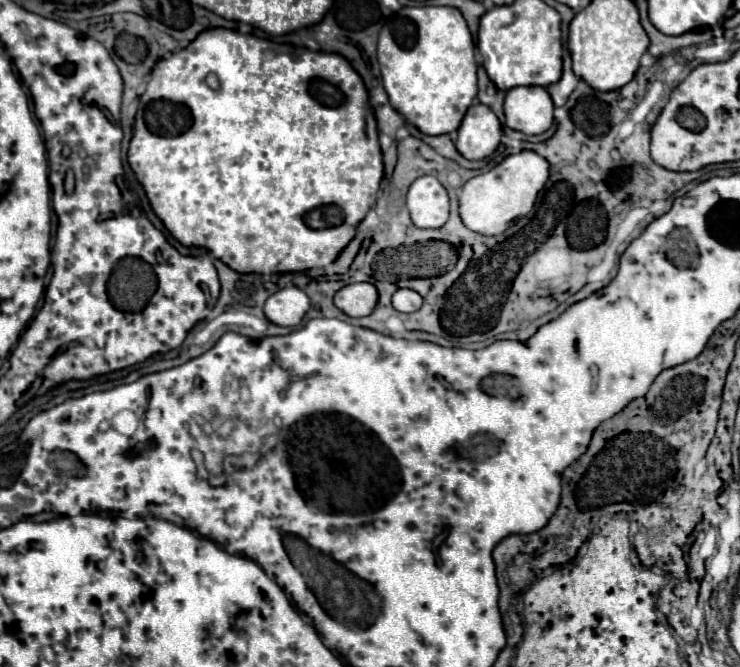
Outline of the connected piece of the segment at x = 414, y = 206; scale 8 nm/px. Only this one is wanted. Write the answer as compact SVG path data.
M420 176L408 190L408 210L418 228L440 228L448 220L448 192L438 178Z

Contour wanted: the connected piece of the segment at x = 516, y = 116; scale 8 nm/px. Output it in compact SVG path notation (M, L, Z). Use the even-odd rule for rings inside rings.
M518 86L506 94L506 126L524 134L542 134L552 126L552 98L542 86Z

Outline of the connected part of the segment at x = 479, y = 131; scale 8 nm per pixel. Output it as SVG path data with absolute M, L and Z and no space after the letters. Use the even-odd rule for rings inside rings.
M472 104L458 128L458 150L468 160L490 156L500 144L502 128L496 114L484 104Z

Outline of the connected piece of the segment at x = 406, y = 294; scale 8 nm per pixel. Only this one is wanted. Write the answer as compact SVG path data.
M398 290L394 296L392 296L392 306L398 310L398 312L416 312L420 310L422 306L422 298L420 294L416 294L414 290Z

